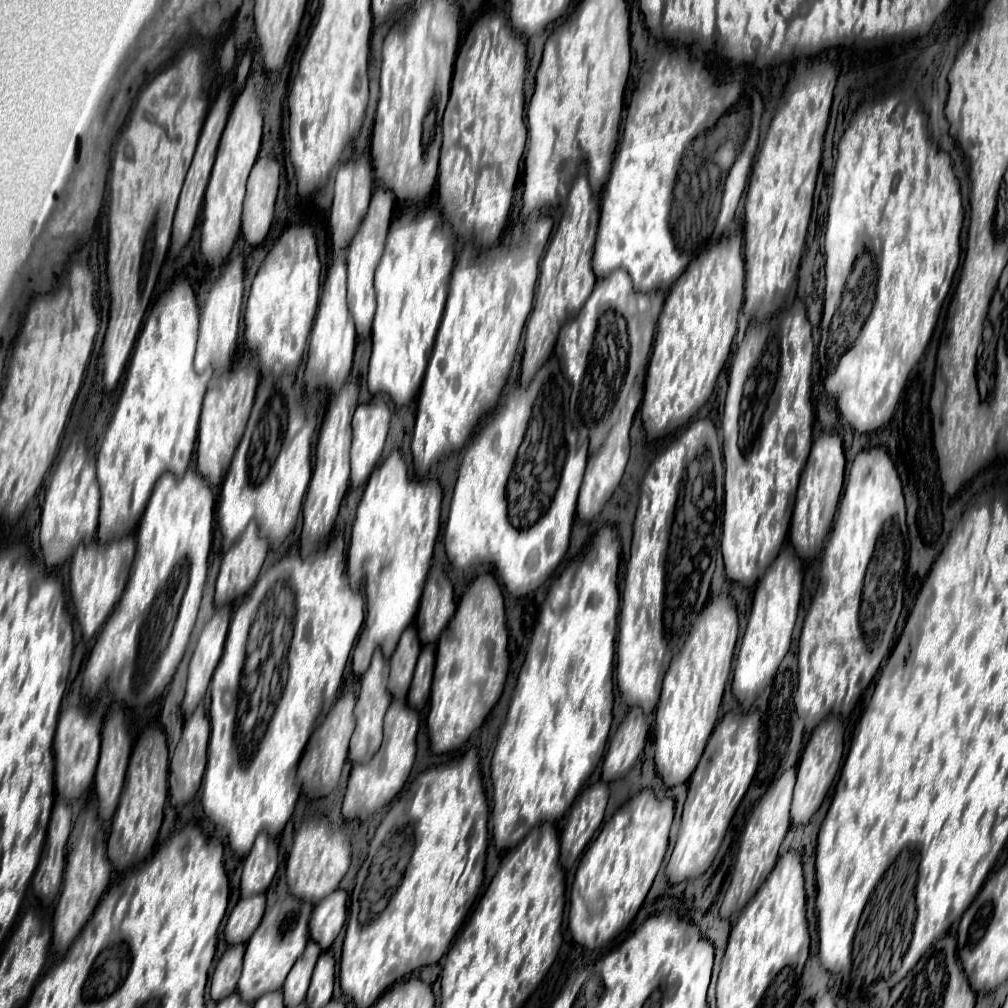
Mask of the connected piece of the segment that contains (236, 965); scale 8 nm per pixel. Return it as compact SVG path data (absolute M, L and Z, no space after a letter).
M233 944L221 956L221 960L211 976L211 998L215 1002L229 996L229 992L237 990L237 976L241 974L243 954L245 954L245 946Z

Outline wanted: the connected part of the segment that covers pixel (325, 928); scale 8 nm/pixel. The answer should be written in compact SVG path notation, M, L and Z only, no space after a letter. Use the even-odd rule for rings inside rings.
M337 888L335 892L319 900L313 910L313 916L309 922L309 934L313 940L317 940L317 944L321 944L323 950L331 946L331 942L335 940L335 936L339 934L345 922L345 916L347 916L345 902L347 902L347 894L341 888Z

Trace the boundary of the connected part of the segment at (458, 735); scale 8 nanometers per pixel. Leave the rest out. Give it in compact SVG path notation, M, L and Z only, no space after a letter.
M477 576L463 592L457 610L437 642L435 680L431 688L431 708L427 728L437 754L459 750L481 726L503 692L509 670L505 606L501 588L487 576Z

